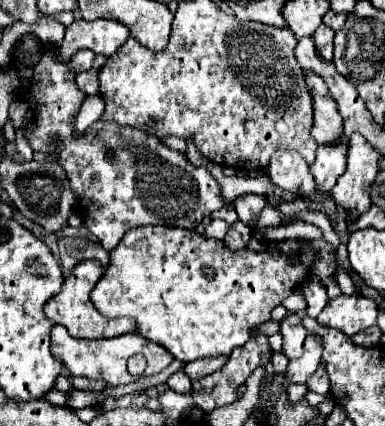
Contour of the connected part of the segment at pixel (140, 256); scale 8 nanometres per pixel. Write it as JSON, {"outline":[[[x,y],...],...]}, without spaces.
{"outline":[[[168,226],[130,230],[110,252],[110,266],[92,290],[92,304],[106,318],[132,316],[136,320],[136,332],[164,346],[174,360],[192,362],[206,356],[230,354],[230,350],[248,342],[254,328],[270,320],[270,312],[282,304],[294,288],[308,280],[318,260],[318,252],[308,238],[264,240],[264,244],[270,246],[262,252],[250,248],[234,252],[222,240],[204,238],[194,230],[170,230]]]}

